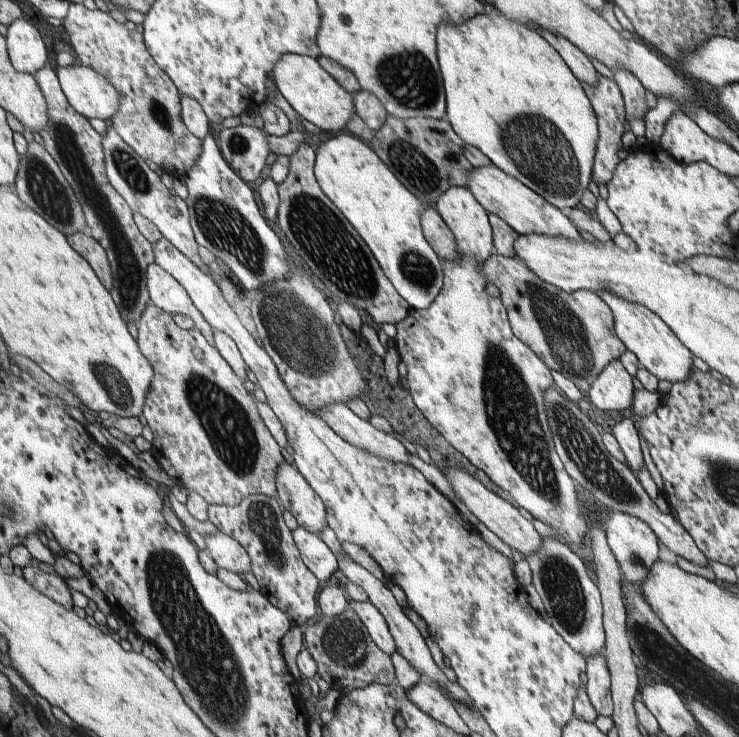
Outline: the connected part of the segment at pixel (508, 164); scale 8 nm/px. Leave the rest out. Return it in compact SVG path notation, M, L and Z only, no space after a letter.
M487 6L486 13L466 23L443 23L438 32L438 58L448 104L446 120L459 137L478 148L502 172L529 185L556 208L574 208L592 181L599 126L582 82L535 29L511 21Z

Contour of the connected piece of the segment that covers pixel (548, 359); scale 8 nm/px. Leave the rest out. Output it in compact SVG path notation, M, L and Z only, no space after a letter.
M494 253L481 264L481 273L487 282L494 282L498 287L499 299L508 309L509 324L518 338L529 345L550 368L574 382L583 394L590 390L591 384L594 384L594 379L603 368L606 368L610 361L619 359L627 350L615 333L613 312L594 291L580 289L576 292L566 292L543 281L516 256L507 257L500 253Z

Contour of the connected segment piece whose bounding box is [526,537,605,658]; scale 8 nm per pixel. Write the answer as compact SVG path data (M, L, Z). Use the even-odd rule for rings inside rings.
M554 538L543 539L542 548L535 555L526 557L526 560L532 571L534 588L540 595L548 618L553 620L554 628L584 658L603 654L605 628L598 586L588 576L585 562L572 548Z

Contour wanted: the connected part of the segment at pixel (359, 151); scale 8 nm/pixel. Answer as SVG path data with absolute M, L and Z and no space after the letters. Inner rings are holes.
M354 134L334 136L315 151L316 177L326 196L357 229L410 308L428 308L444 286L444 262L426 240L422 228L426 206L402 184L377 152Z

